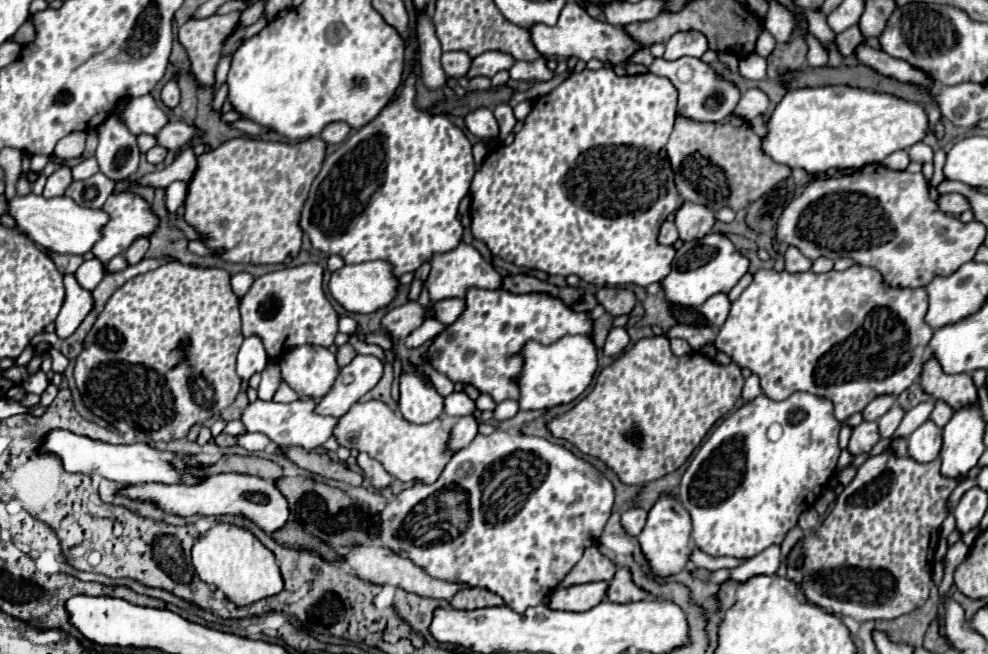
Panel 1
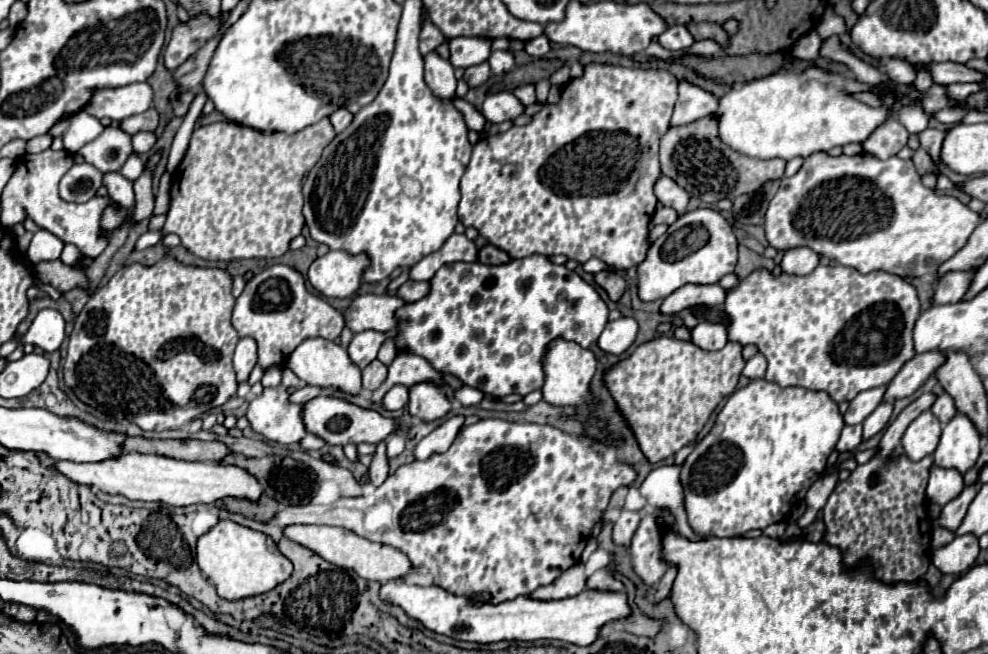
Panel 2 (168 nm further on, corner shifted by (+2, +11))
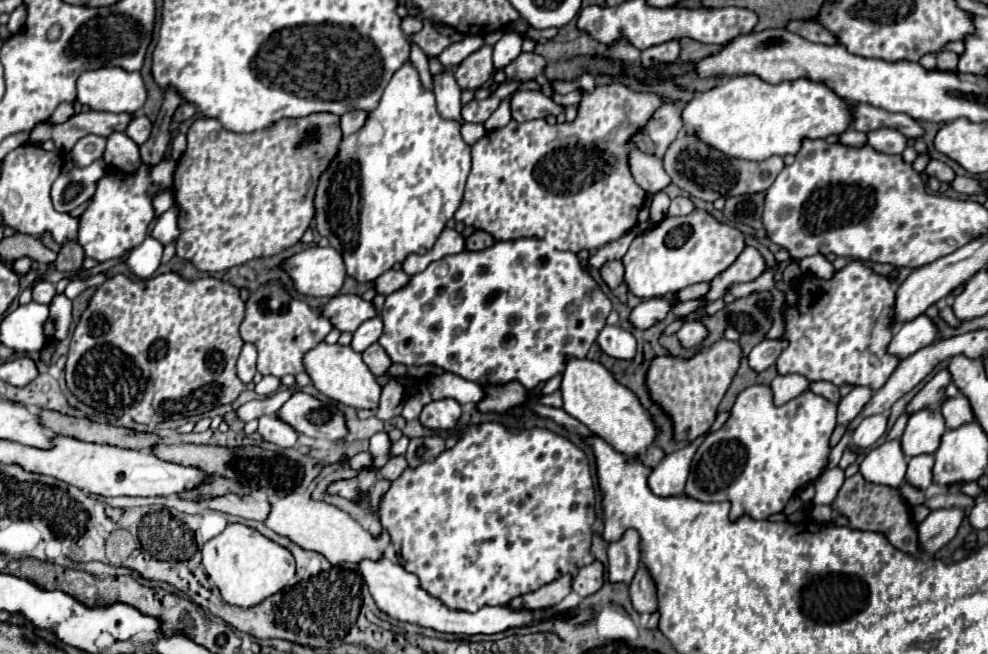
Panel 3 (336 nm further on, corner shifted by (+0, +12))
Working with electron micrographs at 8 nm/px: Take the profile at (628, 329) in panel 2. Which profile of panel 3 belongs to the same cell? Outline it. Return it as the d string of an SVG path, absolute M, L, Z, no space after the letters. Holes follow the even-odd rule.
M605 326L597 338L601 350L619 360L631 360L635 356L635 338L621 326Z

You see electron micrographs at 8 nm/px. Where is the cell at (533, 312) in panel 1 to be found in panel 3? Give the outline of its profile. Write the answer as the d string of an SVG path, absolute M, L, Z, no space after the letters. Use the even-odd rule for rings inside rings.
M541 238L501 240L479 252L463 250L431 262L423 272L413 274L403 288L387 294L379 344L399 364L435 364L477 384L519 380L527 390L533 390L563 372L567 356L587 356L609 312L609 298L581 268L573 252L557 250Z

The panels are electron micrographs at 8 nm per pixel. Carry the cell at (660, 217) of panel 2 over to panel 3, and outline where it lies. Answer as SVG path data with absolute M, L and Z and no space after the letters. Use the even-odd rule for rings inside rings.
M677 196L677 198L671 200L669 214L671 214L671 216L687 216L687 214L691 214L693 210L695 210L695 204L693 204L689 198Z

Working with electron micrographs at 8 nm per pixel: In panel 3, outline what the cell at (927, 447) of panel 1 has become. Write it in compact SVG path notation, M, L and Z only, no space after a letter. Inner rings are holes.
M925 408L915 412L901 436L901 446L905 456L919 456L919 454L935 454L941 444L941 436L947 432L945 418L941 410Z

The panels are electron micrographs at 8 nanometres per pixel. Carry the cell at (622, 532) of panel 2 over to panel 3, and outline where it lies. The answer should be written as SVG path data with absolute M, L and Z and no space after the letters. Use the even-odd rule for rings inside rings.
M627 530L621 540L609 544L607 556L609 556L609 582L629 584L639 568L639 534L635 530Z

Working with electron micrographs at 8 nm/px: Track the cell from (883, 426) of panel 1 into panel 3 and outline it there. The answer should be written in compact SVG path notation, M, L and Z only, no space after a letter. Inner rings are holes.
M883 414L867 416L851 434L851 440L857 448L869 448L873 446L887 430L887 418Z

